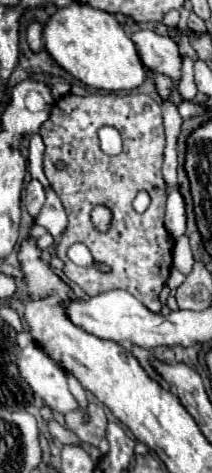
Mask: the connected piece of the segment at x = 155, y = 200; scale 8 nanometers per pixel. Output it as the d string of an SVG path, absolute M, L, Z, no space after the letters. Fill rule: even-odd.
M97 93L87 97L65 95L61 97L49 121L39 129L45 143L43 171L51 181L51 187L59 195L69 223L57 243L57 257L65 263L63 273L77 283L87 295L97 295L109 289L125 289L137 297L149 311L161 313L159 293L169 279L173 263L175 241L165 229L165 201L167 183L161 173L165 133L161 121L161 107L149 95L113 95ZM105 125L115 127L123 137L123 151L115 157L107 155L99 147L97 131ZM57 161L65 163L65 169L57 169ZM139 191L147 191L151 205L145 213L133 209L133 199ZM97 207L109 207L111 227L97 231L91 225L91 211ZM71 243L85 243L95 259L91 267L77 267L67 259ZM97 265L105 265L109 271L101 271Z

